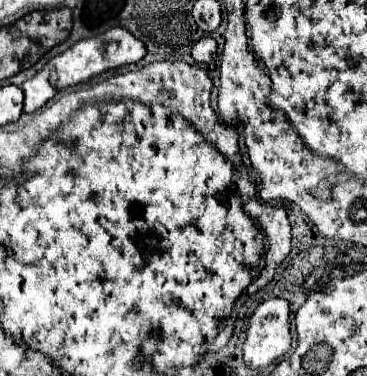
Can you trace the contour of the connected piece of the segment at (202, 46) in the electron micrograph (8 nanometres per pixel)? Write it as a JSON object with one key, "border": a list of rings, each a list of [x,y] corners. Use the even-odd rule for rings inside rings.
{"border":[[[202,37],[194,47],[192,47],[192,59],[198,65],[206,65],[214,59],[216,55],[216,41],[212,37]]]}

